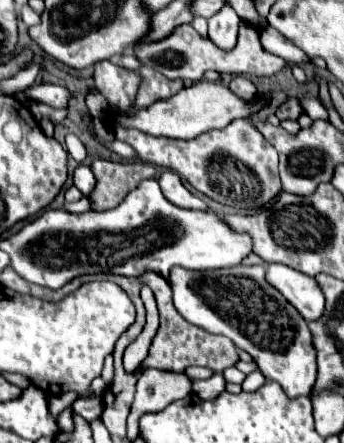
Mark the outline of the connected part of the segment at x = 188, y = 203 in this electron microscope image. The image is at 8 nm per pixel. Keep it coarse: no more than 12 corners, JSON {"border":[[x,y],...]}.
{"border":[[163,171],[161,191],[181,209],[209,209],[191,195],[175,171]]}

